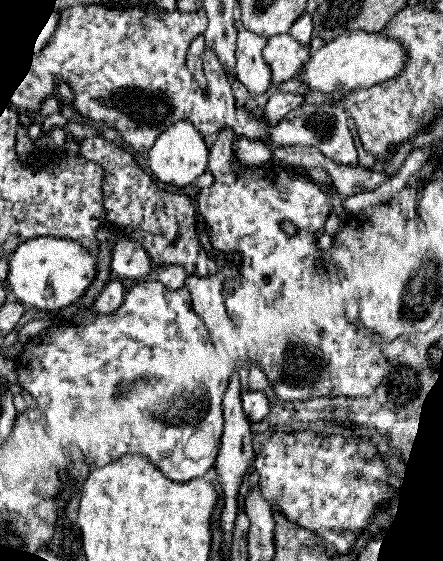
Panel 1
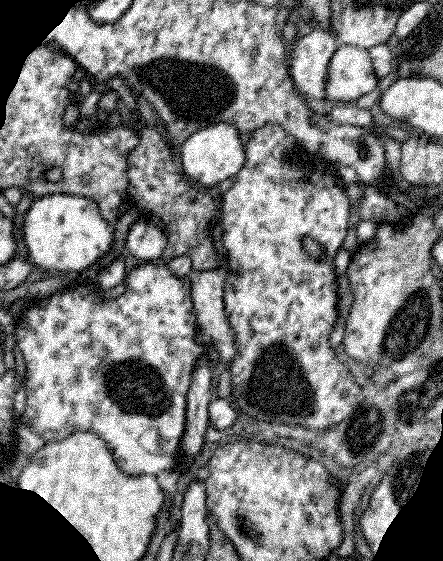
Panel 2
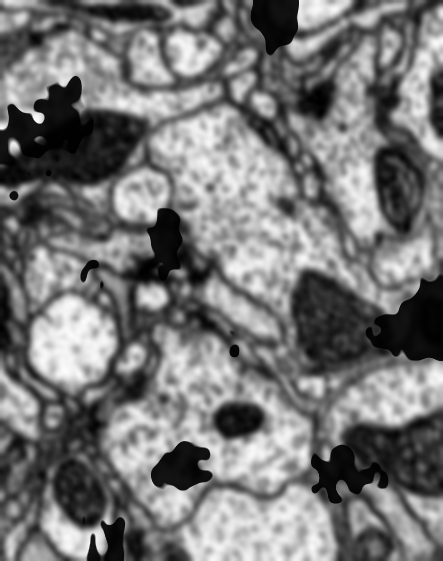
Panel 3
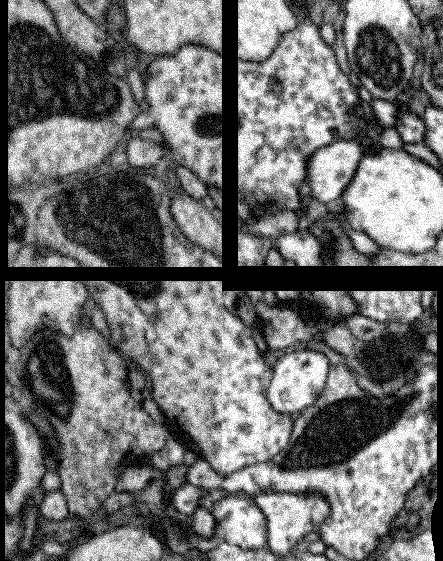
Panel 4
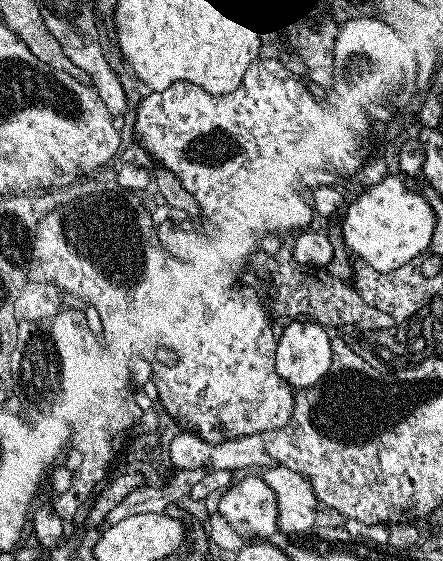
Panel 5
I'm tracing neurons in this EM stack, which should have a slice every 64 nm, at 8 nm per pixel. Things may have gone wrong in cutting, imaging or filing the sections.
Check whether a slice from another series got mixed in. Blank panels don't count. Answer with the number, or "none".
none

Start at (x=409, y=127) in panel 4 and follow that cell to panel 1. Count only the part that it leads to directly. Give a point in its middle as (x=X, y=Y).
(x=2, y=320)

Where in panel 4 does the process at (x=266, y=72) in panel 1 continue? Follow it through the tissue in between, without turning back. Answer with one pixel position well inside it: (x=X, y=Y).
(x=290, y=518)

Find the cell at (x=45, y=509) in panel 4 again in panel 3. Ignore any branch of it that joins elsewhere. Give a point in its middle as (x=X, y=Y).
(x=389, y=42)

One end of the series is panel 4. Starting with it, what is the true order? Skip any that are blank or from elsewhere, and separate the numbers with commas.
4, 3, 5, 2, 1

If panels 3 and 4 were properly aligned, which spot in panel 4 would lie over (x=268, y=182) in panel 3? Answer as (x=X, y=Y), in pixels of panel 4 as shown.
(x=182, y=383)

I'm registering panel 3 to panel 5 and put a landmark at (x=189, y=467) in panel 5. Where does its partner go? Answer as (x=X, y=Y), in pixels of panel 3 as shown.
(x=253, y=83)

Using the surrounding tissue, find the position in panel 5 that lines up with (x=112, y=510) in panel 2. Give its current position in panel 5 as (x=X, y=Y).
(x=175, y=45)

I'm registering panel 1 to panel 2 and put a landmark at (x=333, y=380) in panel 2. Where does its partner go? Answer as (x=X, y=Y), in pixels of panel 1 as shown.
(x=360, y=352)

